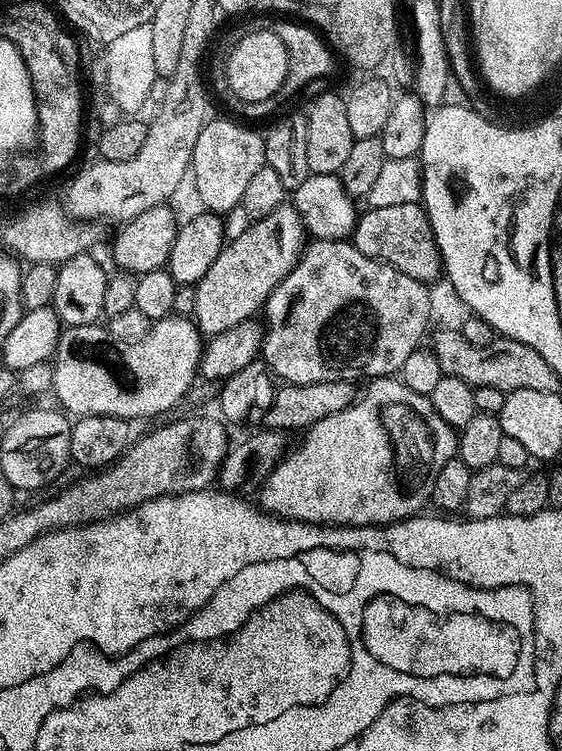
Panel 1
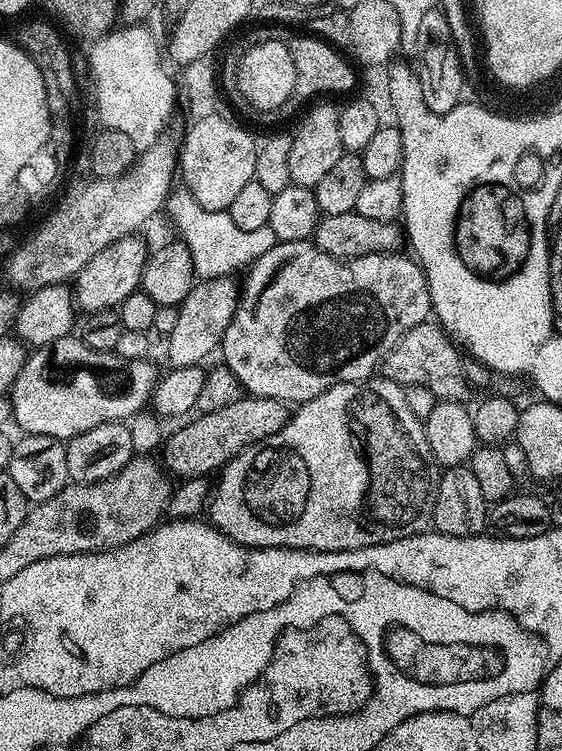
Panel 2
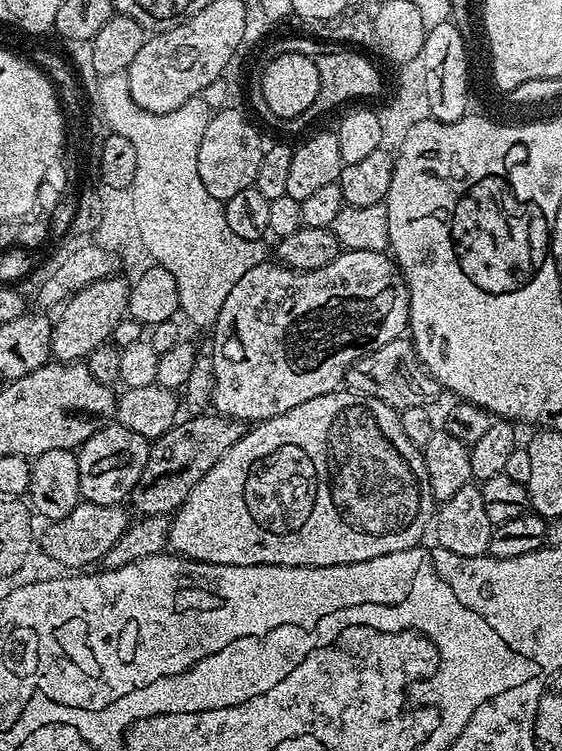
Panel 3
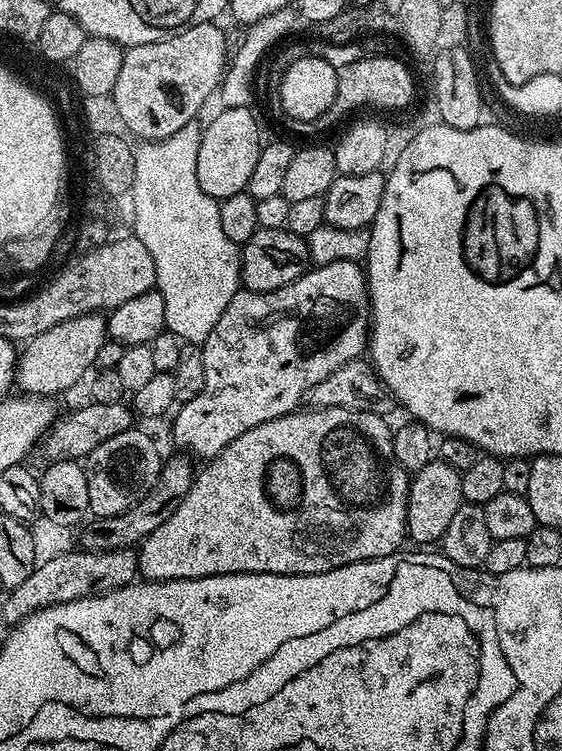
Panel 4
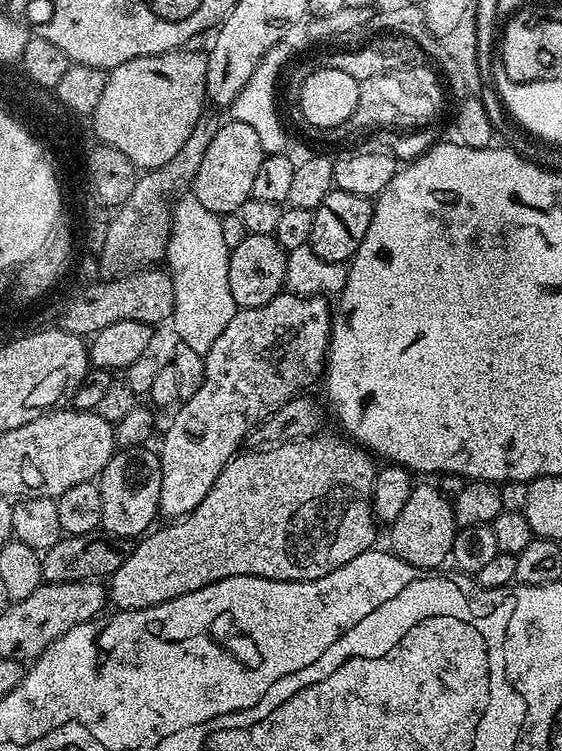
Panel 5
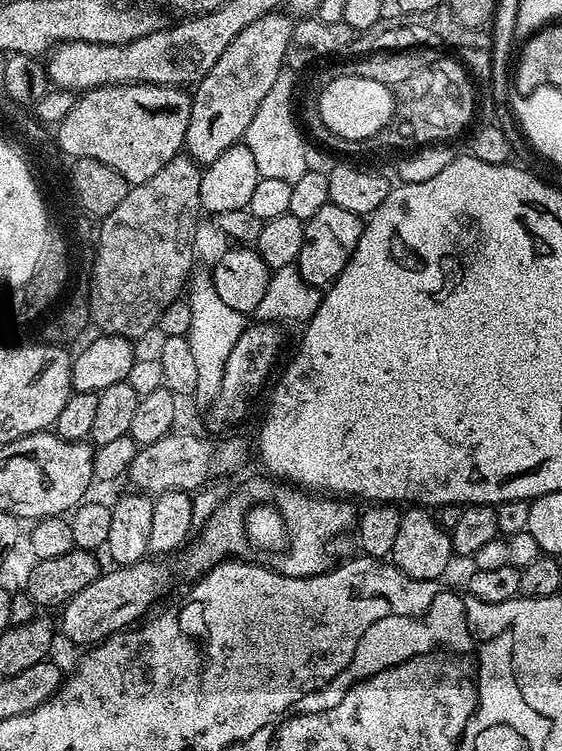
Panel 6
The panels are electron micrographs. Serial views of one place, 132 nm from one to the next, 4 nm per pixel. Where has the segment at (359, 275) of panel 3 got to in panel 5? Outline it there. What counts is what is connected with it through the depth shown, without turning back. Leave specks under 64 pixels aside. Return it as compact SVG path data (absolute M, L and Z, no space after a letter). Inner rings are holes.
M281 291L270 302L253 308L242 308L203 353L204 381L189 400L183 401L172 416L164 441L158 447L160 461L160 503L158 512L169 521L193 511L214 486L218 474L233 456L241 451L248 433L261 424L293 396L301 395L324 375L328 358L328 339L332 336L332 313L329 301L322 296L295 296Z

